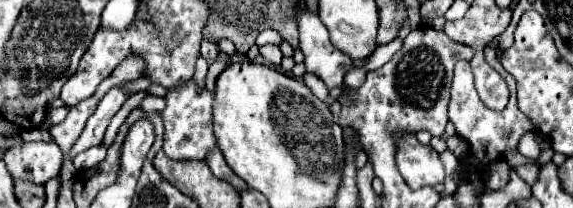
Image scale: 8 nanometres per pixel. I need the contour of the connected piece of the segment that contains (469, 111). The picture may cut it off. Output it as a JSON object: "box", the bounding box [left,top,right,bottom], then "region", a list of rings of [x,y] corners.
{"box":[449,47,533,171],"region":[[[487,47],[487,49],[485,49],[485,61],[487,61],[497,73],[501,73],[501,77],[507,81],[507,87],[509,87],[509,91],[511,91],[509,103],[507,103],[507,107],[505,107],[503,111],[487,109],[487,107],[483,105],[483,101],[477,97],[469,61],[459,61],[459,63],[455,65],[453,81],[451,81],[449,119],[451,119],[451,123],[455,125],[457,133],[469,143],[471,155],[469,155],[469,159],[467,159],[467,165],[469,165],[473,171],[483,171],[481,167],[485,167],[487,163],[491,163],[491,161],[495,161],[497,157],[501,157],[507,149],[515,149],[517,143],[519,143],[519,139],[523,137],[523,133],[533,131],[531,121],[517,109],[517,99],[515,99],[515,79],[501,67],[501,63],[497,63],[497,59],[495,59],[495,49],[493,49],[493,47]]]}

